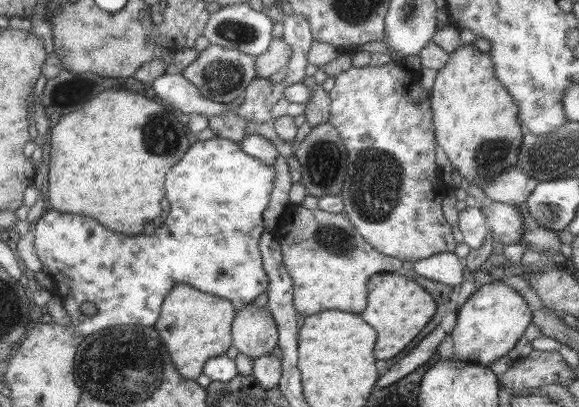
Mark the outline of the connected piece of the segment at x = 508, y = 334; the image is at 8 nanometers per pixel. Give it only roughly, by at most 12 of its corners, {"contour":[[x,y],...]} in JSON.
{"contour":[[501,280],[456,313],[450,358],[487,366],[531,323],[524,298]]}

